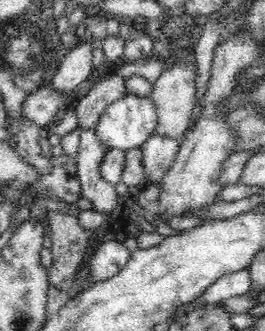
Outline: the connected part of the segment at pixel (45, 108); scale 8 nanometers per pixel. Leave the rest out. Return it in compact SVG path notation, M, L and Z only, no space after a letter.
M43 84L26 97L21 108L24 118L43 127L56 121L72 102L68 95L58 93L50 85Z

